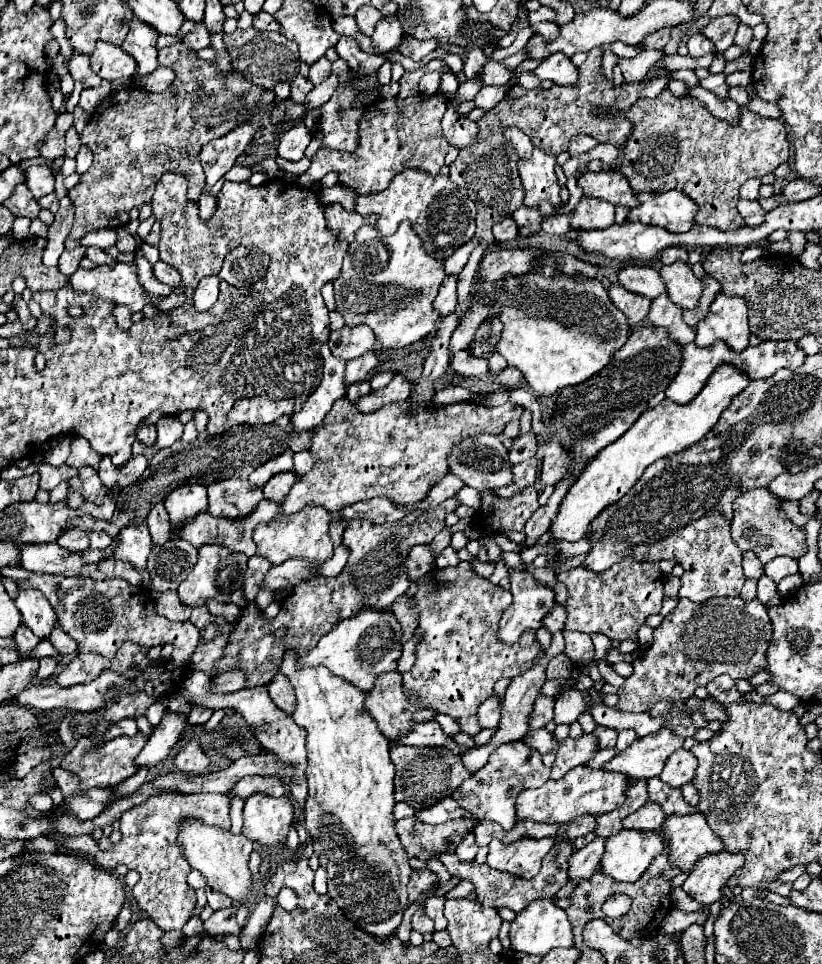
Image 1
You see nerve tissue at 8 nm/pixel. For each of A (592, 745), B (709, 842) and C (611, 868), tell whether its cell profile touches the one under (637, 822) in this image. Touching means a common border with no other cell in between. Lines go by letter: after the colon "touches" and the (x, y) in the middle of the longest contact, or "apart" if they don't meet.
A: apart
B: touches (662, 823)
C: touches (640, 829)

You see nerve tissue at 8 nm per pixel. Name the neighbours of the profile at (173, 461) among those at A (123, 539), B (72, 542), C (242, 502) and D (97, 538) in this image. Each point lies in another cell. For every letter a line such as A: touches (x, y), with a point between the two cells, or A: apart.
A: touches (129, 526)
B: touches (76, 528)
C: touches (228, 478)
D: touches (104, 531)

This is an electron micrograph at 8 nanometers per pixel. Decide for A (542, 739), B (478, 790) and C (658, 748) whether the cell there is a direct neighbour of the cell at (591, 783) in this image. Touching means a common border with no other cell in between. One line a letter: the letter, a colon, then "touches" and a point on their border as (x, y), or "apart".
A: apart
B: touches (520, 792)
C: touches (613, 771)

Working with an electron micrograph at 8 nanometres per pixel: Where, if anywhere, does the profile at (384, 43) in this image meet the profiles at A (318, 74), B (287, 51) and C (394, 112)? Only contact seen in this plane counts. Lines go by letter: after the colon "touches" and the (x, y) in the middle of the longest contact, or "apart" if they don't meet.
A: apart
B: apart
C: apart

